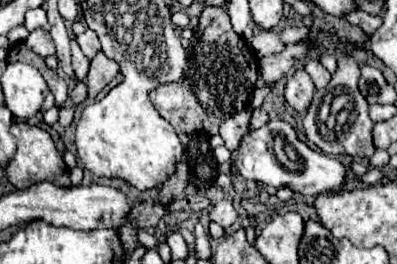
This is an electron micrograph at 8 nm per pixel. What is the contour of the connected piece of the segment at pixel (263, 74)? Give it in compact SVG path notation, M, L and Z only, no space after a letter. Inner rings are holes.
M300 41L294 45L286 45L286 49L274 57L266 57L260 61L260 75L256 81L256 91L252 95L252 107L260 107L264 97L268 95L268 81L278 81L282 75L288 73L294 61L308 55L308 47Z

